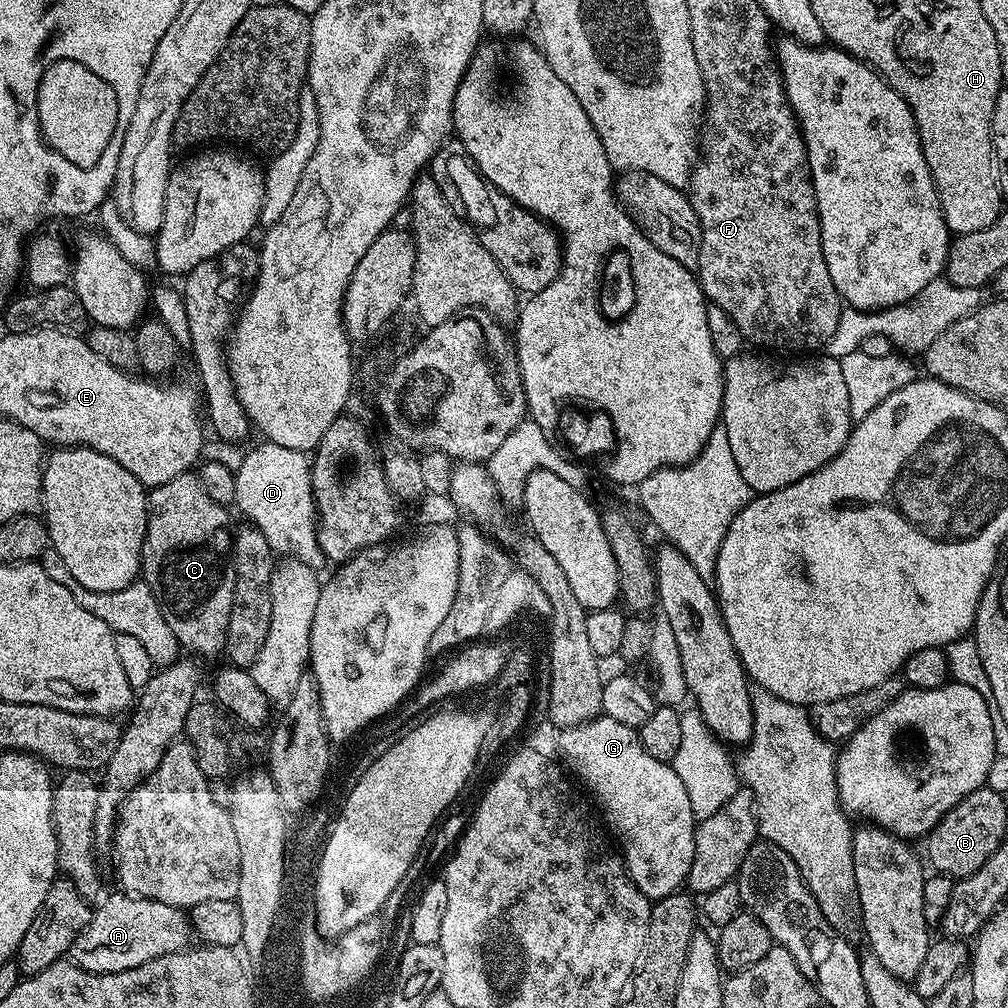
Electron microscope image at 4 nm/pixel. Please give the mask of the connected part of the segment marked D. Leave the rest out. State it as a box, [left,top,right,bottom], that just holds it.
[235,441,326,569]

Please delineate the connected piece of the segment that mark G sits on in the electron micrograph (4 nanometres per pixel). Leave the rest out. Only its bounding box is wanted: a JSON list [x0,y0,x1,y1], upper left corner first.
[559,714,698,902]

